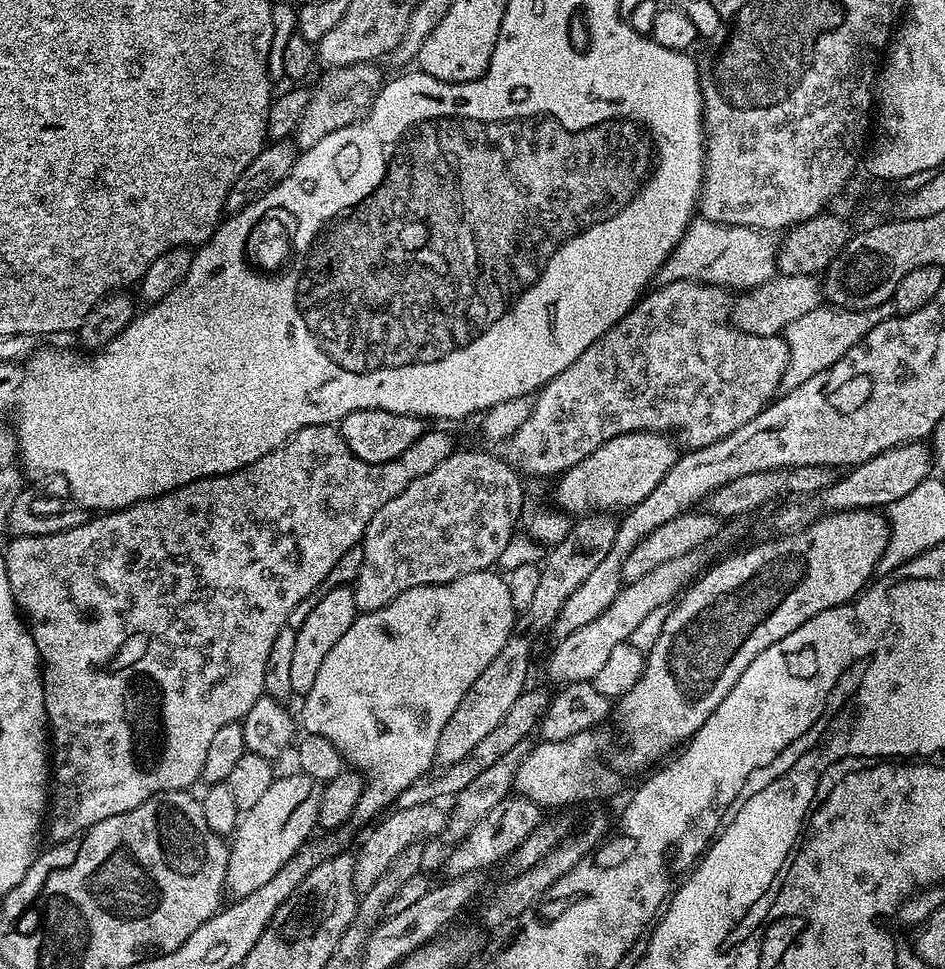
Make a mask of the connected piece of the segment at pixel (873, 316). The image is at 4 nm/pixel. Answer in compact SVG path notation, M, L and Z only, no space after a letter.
M892 301L864 311L846 311L821 306L809 314L804 314L796 322L792 322L790 326L784 328L782 333L787 342L789 356L781 387L785 391L796 389L807 379L814 377L815 374L829 369L834 362L838 362L840 358L844 357L854 345L861 343L864 336L874 326L888 321L894 315L896 315L896 307Z

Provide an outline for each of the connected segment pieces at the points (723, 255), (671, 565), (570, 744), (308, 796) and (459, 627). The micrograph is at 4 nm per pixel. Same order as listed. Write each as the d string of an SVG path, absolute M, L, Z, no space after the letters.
M693 219L682 234L678 246L666 258L660 268L659 279L669 284L675 280L697 280L699 284L727 286L729 289L747 290L764 284L777 275L777 241L769 233L758 228L730 226Z
M699 551L686 554L682 558L674 558L662 566L656 566L646 574L646 578L638 578L638 582L624 584L619 594L582 630L574 630L565 640L559 641L548 660L548 676L556 683L556 686L593 680L602 670L606 657L614 650L614 646L622 646L629 643L631 635L641 621L645 620L646 614L653 613L659 607L669 607L687 589L688 585L697 579L696 567L700 564Z
M600 730L574 734L562 742L540 740L534 744L521 762L516 775L515 791L539 804L541 809L564 808L579 800L592 800L595 796L612 796L620 788L620 776L600 761L608 740Z
M303 774L277 775L270 790L262 799L240 817L236 831L230 837L228 865L226 866L227 895L232 898L249 896L254 890L266 886L290 858L309 843L312 831L318 828L318 806L322 802L322 787L314 778Z
M496 570L471 572L445 584L414 586L410 590L398 594L398 598L394 598L394 602L382 606L377 612L365 612L357 615L350 630L346 630L346 634L342 634L341 640L334 645L334 650L330 650L330 654L326 654L321 668L318 669L314 686L310 686L310 690L302 698L302 704L304 704L302 728L309 736L330 738L330 742L334 742L334 746L343 754L345 761L363 775L364 789L362 798L358 798L356 807L355 819L357 821L375 821L381 813L395 805L398 794L402 794L402 790L406 790L406 786L410 786L415 780L420 780L433 771L436 764L438 737L442 735L446 722L450 722L450 714L454 714L454 710L458 710L458 702L462 702L462 698L466 698L470 686L474 686L474 682L478 682L482 670L486 670L486 666L490 666L490 662L494 662L498 650L502 650L502 646L506 646L506 638L510 638L510 630L514 626L517 615L517 608L511 600L511 592L508 589L508 581L503 575L500 577Z

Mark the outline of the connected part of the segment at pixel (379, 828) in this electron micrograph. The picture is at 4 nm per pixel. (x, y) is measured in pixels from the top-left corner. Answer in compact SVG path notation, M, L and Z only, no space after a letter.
M433 802L422 806L396 808L389 811L383 818L377 819L369 827L373 828L369 830L368 837L361 842L360 854L356 854L354 858L356 865L352 881L357 893L362 894L366 890L370 890L370 886L374 886L374 882L378 882L378 878L382 878L382 874L386 874L386 870L390 870L390 862L394 862L394 858L398 858L398 854L402 854L402 850L406 850L406 846L415 844L419 840L428 842L431 836L439 837L443 833L448 822L448 812L440 807L439 803Z

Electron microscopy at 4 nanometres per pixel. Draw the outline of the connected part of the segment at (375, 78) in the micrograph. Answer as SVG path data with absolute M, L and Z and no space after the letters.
M372 62L351 64L348 68L330 68L324 77L308 93L308 105L298 122L294 133L294 143L297 149L303 150L322 142L326 134L334 134L334 130L342 130L346 126L361 120L376 100L382 87L380 72Z

